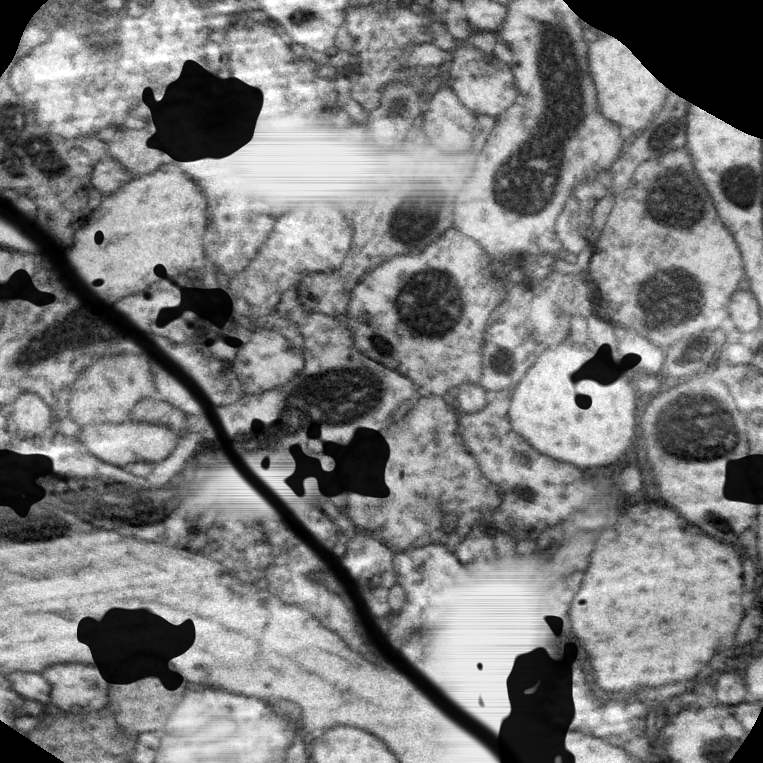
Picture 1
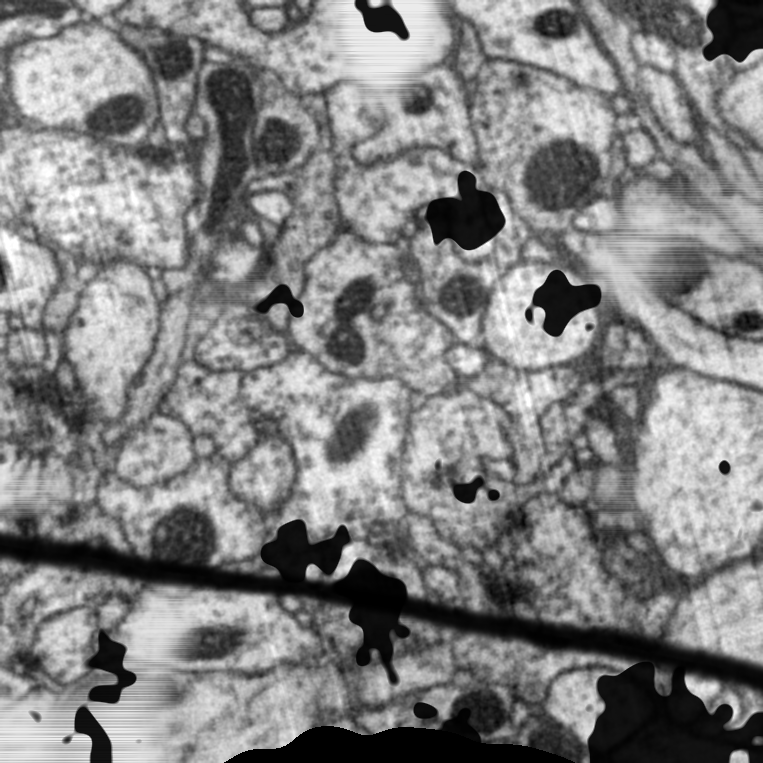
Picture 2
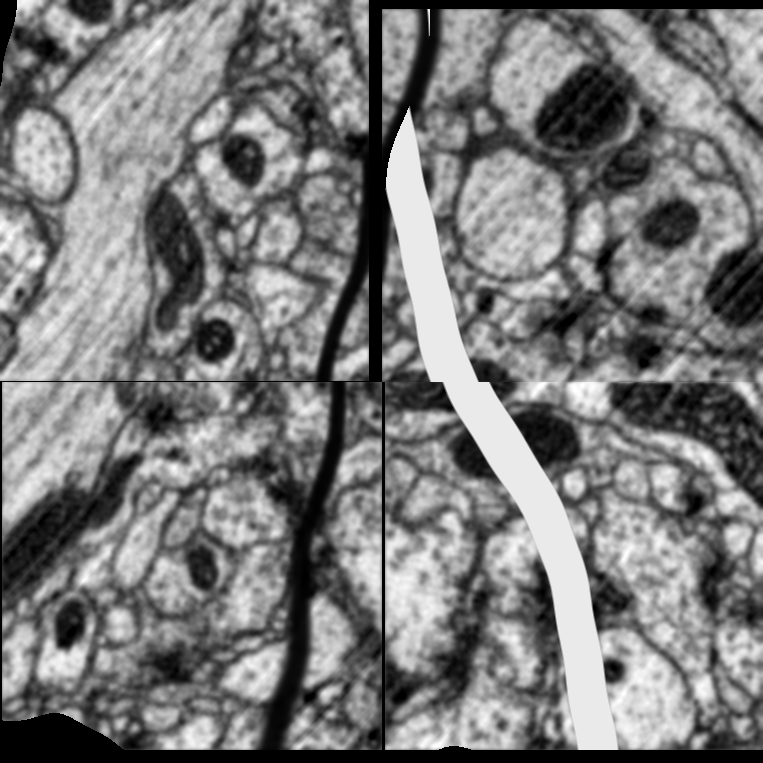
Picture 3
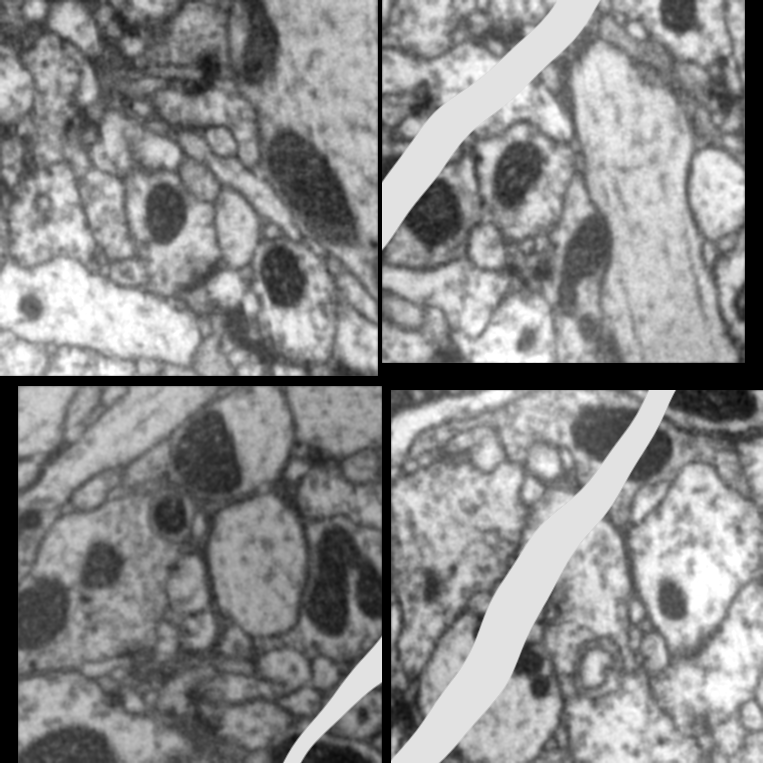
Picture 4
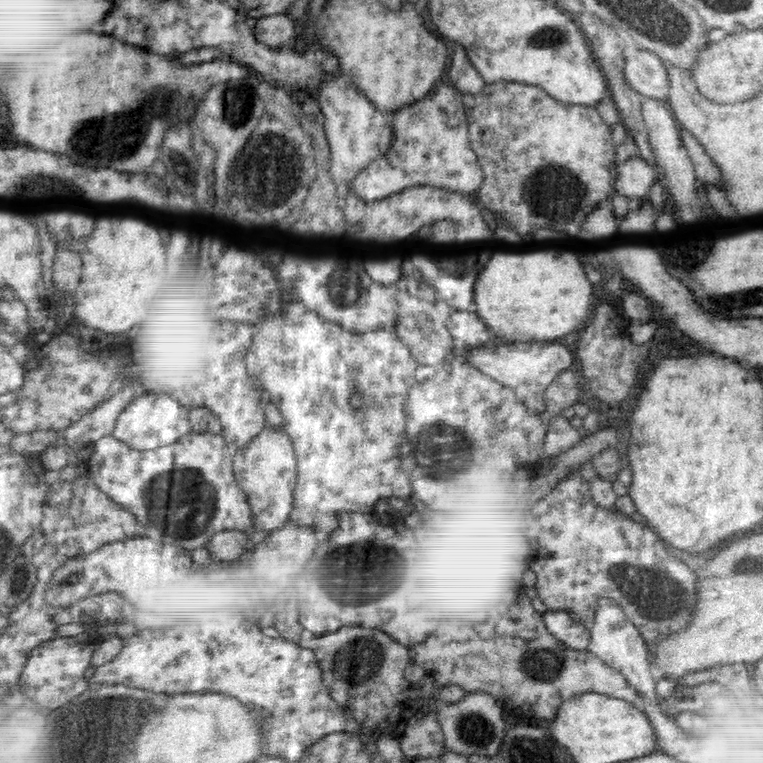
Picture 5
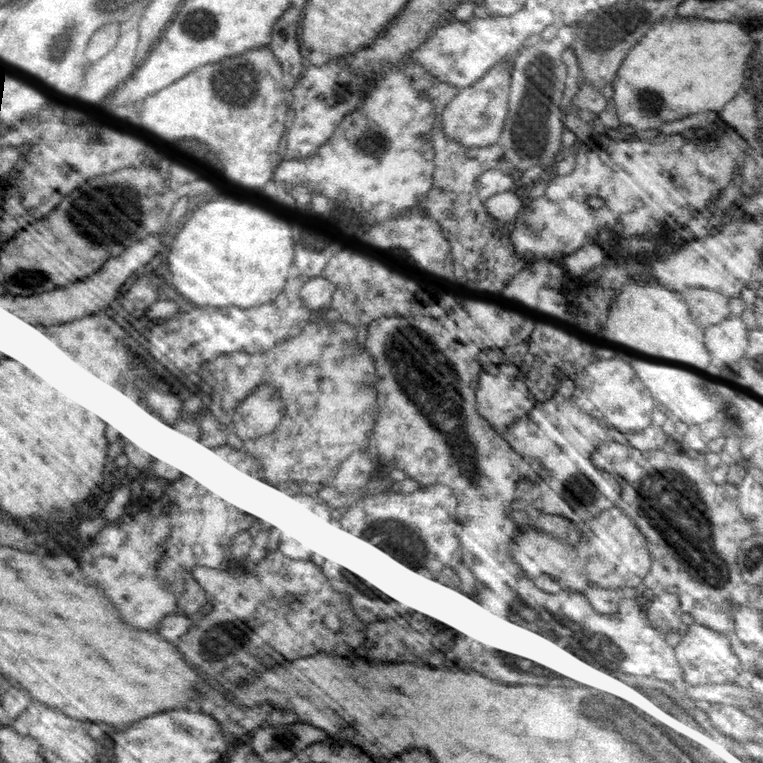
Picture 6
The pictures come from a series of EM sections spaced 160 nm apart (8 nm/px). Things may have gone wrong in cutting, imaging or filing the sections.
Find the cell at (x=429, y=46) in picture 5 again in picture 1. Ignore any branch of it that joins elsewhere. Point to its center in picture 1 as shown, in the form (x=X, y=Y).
(x=630, y=68)

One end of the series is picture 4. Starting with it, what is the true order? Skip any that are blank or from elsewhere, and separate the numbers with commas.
4, 3, 1, 6, 2, 5

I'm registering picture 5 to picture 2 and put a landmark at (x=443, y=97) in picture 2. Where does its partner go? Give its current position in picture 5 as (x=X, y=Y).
(x=444, y=109)

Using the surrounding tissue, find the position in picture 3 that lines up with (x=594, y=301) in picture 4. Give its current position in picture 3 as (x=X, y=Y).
(x=169, y=290)

